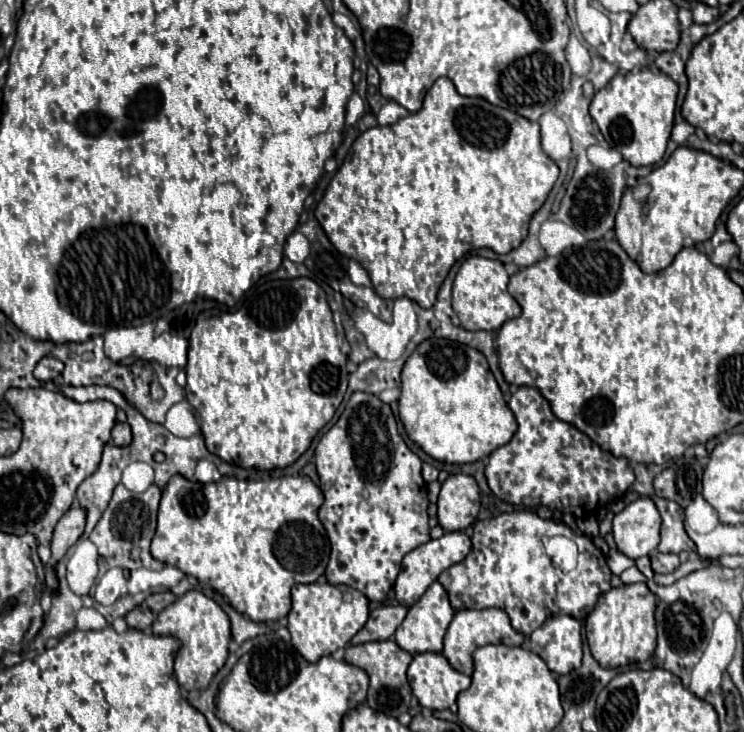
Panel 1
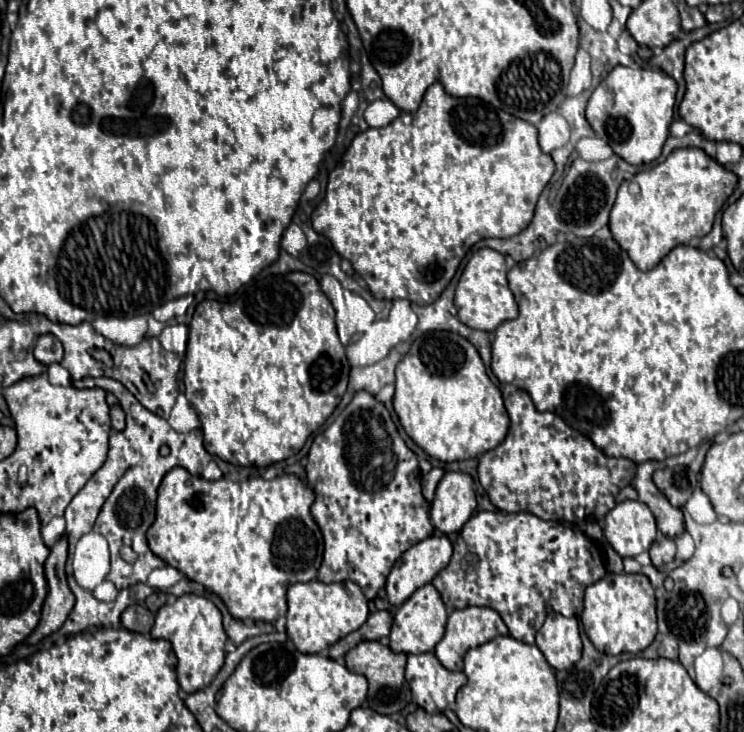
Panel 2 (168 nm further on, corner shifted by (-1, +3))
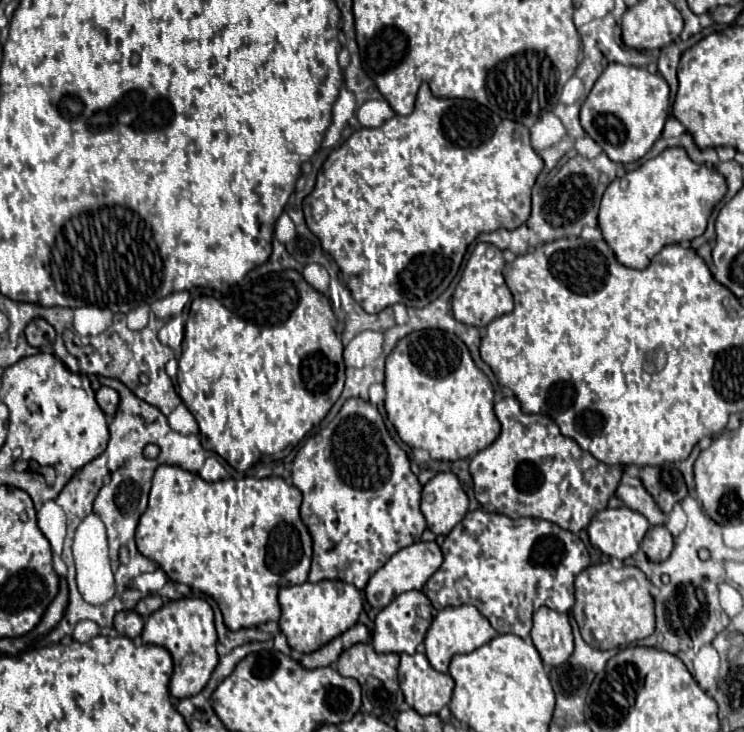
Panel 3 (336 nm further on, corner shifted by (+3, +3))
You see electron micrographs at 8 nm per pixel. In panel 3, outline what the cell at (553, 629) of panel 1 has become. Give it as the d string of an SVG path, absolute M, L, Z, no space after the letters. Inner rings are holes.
M541 607L533 615L531 639L547 667L565 663L573 653L573 635L565 613Z

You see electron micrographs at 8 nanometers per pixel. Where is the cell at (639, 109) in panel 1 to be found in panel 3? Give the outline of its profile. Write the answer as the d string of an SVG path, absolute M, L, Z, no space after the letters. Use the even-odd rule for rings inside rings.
M609 63L607 69L595 81L587 99L583 101L579 117L581 117L581 127L585 129L585 133L601 145L601 149L607 153L611 161L633 163L641 159L653 147L653 143L661 137L665 119L669 117L669 85L659 73L649 73L643 67Z

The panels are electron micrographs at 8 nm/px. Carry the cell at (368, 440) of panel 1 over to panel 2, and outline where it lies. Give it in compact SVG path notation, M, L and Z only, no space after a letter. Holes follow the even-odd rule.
M357 391L351 403L323 433L315 435L307 455L307 483L315 491L311 515L321 527L325 539L323 563L317 579L323 583L355 581L367 599L373 599L385 587L395 561L415 543L433 533L427 513L427 501L421 493L421 471L417 455L405 445L387 407L367 391Z

